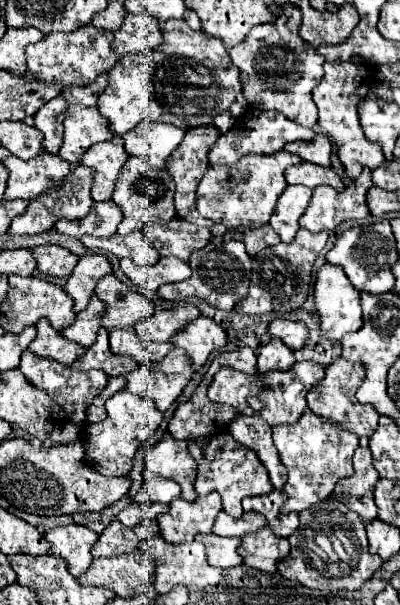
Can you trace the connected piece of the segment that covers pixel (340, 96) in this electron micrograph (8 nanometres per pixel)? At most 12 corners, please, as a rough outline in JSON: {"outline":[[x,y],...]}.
{"outline":[[324,64],[314,88],[318,124],[338,146],[348,178],[384,162],[368,142],[358,106],[372,70]]}

